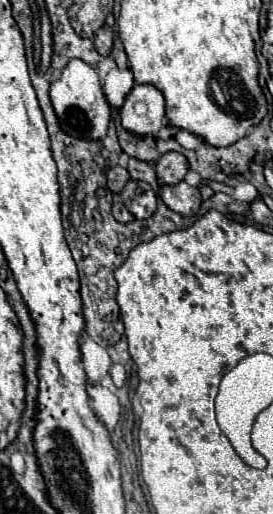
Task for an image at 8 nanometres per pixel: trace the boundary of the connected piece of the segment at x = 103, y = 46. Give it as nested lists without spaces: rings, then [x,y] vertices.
[[[102,27],[98,29],[98,33],[94,35],[94,47],[100,55],[108,55],[110,49],[112,49],[112,37],[114,37],[114,31],[112,27]]]

